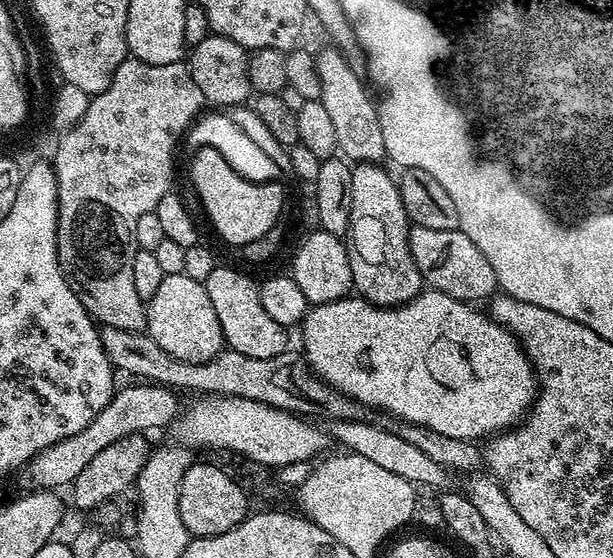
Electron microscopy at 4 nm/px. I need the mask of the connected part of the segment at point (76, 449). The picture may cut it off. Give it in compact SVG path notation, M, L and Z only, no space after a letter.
M132 384L136 386L124 386L113 393L110 404L86 424L82 432L70 436L66 440L58 440L50 448L38 452L28 463L19 471L18 477L22 481L28 482L29 487L41 490L56 490L64 486L71 487L72 481L98 456L98 452L103 452L110 448L118 440L122 440L131 434L145 435L148 430L160 430L171 427L176 421L177 414L182 409L182 402L179 402L177 391L169 390L166 386L157 384Z

